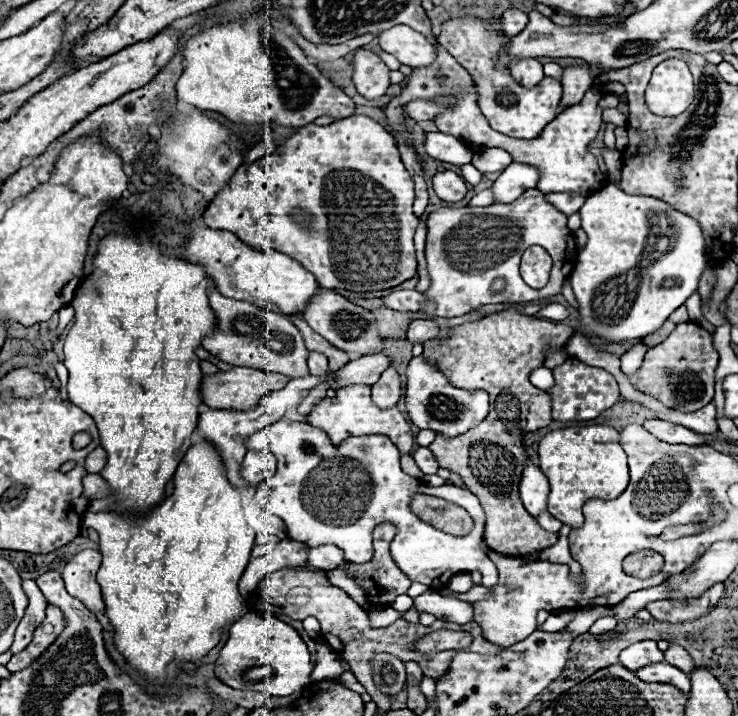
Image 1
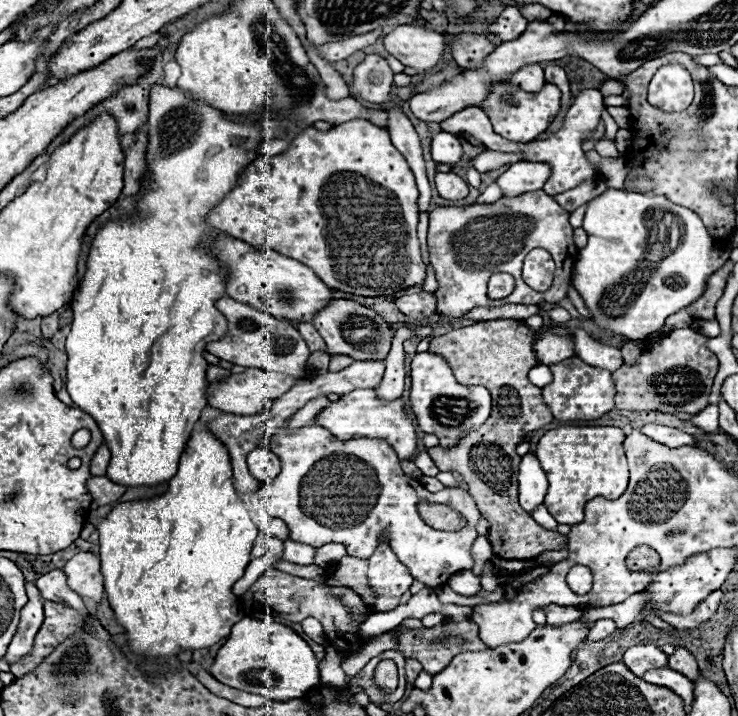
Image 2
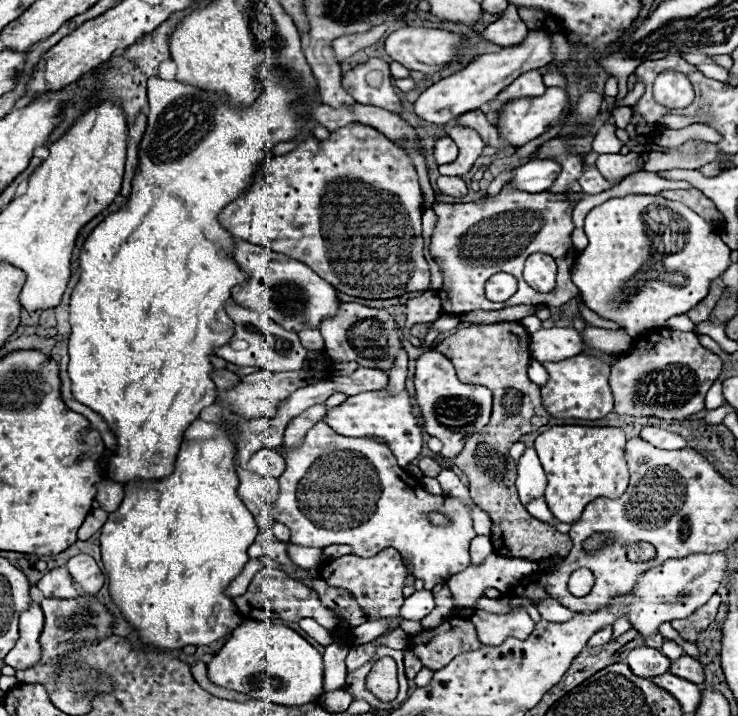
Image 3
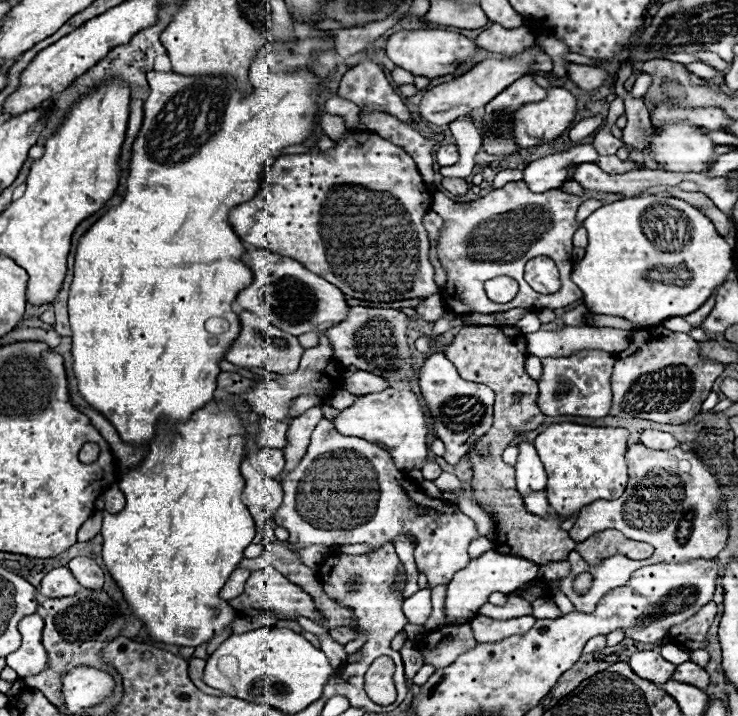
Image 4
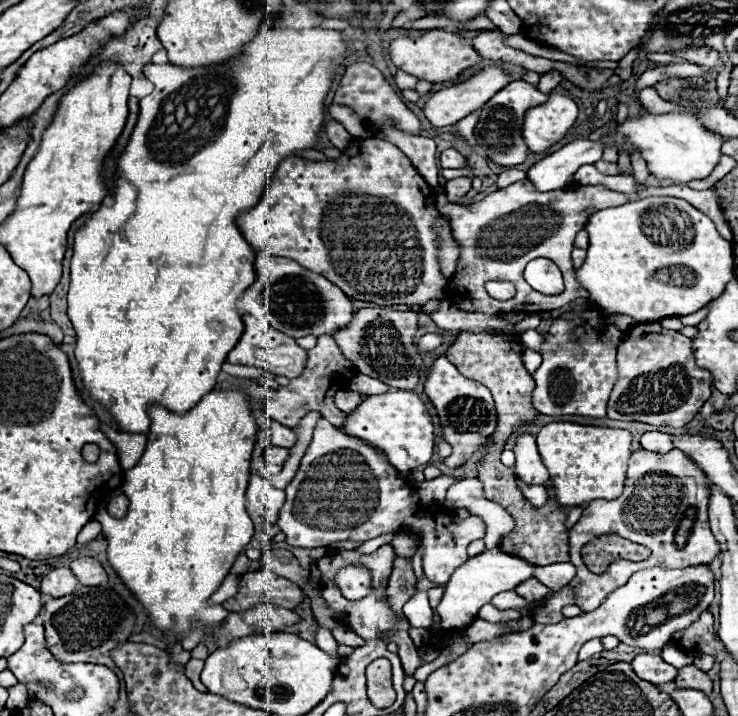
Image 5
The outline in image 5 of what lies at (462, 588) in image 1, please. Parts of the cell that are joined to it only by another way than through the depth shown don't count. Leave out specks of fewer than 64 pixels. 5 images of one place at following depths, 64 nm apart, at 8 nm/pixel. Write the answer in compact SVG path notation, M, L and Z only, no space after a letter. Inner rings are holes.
M500 548L494 550L486 550L478 556L472 556L466 564L462 564L462 568L458 568L450 582L446 584L444 596L440 606L436 608L442 620L442 628L444 630L458 630L458 628L466 628L478 614L478 610L488 604L492 600L492 596L506 592L506 590L514 590L518 584L522 584L524 580L534 576L534 568L530 562L512 556L512 554L504 554Z

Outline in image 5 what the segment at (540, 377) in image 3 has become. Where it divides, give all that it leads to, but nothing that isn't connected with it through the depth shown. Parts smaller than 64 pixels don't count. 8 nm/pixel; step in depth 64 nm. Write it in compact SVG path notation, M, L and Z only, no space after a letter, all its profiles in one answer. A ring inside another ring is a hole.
M524 346L524 354L522 354L524 358L524 366L526 366L526 370L530 372L530 374L534 374L538 368L540 368L540 354L538 352L530 352L530 348L526 348Z

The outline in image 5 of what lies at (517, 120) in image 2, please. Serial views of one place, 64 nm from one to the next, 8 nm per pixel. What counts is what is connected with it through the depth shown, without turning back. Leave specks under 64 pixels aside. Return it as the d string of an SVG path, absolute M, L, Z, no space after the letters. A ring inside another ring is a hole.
M550 92L546 104L526 110L522 138L530 152L544 152L548 146L560 142L574 126L576 116L576 102L562 92Z

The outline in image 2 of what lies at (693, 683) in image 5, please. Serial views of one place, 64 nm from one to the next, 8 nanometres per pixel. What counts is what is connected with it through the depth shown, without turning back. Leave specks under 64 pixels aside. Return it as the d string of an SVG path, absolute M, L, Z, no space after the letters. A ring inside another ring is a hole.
M676 648L674 654L668 656L668 666L676 672L682 672L684 676L690 676L690 680L694 680L694 676L698 676L700 672L694 656L686 648Z

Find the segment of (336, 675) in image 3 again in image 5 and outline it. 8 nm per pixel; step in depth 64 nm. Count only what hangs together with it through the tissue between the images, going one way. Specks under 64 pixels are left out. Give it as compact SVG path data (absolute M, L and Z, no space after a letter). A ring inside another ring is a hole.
M316 628L316 644L324 650L324 652L328 652L332 658L338 658L338 642L332 638L332 634L330 634L330 630L328 628Z

